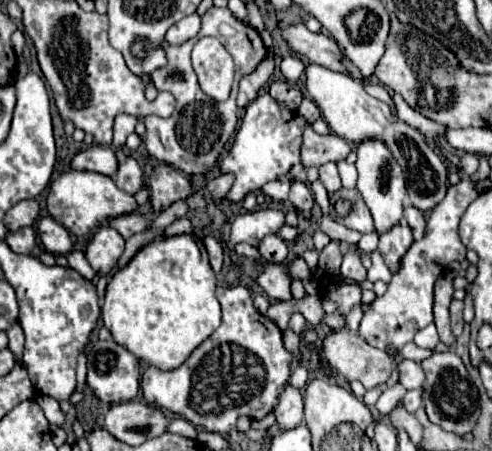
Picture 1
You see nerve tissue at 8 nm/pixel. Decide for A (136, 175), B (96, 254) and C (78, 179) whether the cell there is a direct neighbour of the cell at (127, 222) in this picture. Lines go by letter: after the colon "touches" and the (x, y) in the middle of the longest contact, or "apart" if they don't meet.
A: apart
B: touches (116, 230)
C: touches (120, 214)

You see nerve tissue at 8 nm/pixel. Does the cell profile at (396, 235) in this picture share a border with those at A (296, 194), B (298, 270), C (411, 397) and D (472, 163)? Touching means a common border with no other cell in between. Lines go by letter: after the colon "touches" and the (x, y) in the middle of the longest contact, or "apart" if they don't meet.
A: apart
B: apart
C: apart
D: apart

